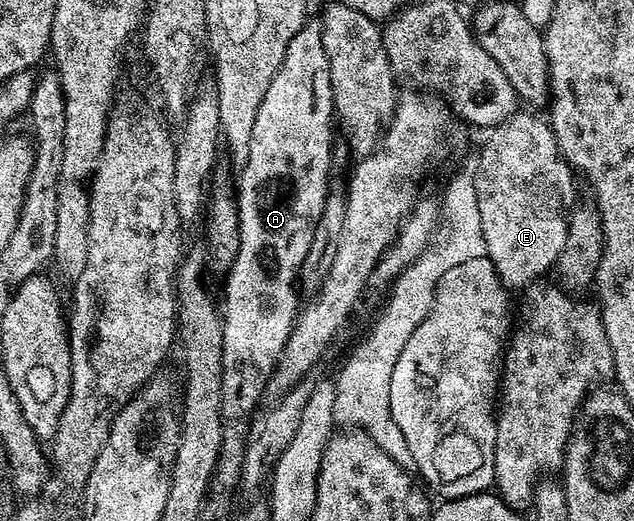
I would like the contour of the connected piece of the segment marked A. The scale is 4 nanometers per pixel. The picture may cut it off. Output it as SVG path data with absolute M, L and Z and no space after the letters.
M306 22L288 43L283 62L259 103L247 164L235 180L239 254L235 254L235 262L223 280L222 421L241 420L252 414L293 329L299 311L295 287L299 269L330 187L329 126L334 122L321 25Z

